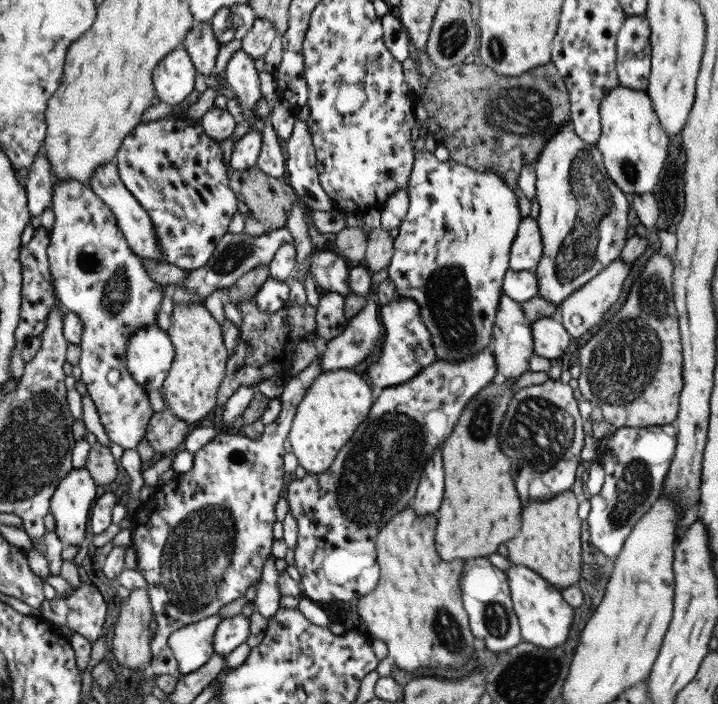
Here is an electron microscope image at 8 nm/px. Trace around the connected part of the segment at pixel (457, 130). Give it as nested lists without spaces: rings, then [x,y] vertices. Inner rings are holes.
[[[553,63],[544,64],[538,68],[534,68],[525,72],[523,75],[517,77],[507,77],[506,75],[498,75],[492,69],[486,66],[478,66],[478,64],[456,64],[452,68],[448,69],[436,69],[436,72],[432,75],[430,79],[425,79],[424,83],[424,93],[419,95],[421,99],[422,106],[426,109],[428,113],[428,130],[430,130],[431,136],[433,136],[440,145],[446,146],[450,151],[450,159],[454,160],[458,164],[466,165],[469,168],[478,171],[484,170],[494,170],[496,171],[514,190],[517,186],[517,178],[519,177],[520,170],[523,166],[528,166],[528,164],[535,164],[536,160],[540,158],[542,150],[544,150],[544,145],[546,139],[552,136],[558,130],[560,125],[571,124],[571,118],[569,115],[569,96],[568,89],[565,88],[564,79],[557,72],[556,67]]]

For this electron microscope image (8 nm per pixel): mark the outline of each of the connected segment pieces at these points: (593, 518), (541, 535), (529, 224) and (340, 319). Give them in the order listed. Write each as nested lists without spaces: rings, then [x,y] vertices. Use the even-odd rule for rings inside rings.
[[[674,424],[644,428],[624,427],[616,429],[616,432],[599,439],[597,442],[597,459],[604,464],[605,481],[598,495],[592,496],[589,500],[592,508],[587,519],[588,532],[594,547],[603,552],[610,560],[615,561],[618,558],[618,553],[636,526],[636,522],[660,498],[666,475],[675,455],[676,433],[677,428]]]
[[[568,489],[551,500],[530,501],[523,506],[520,531],[512,540],[505,542],[508,561],[516,566],[530,568],[559,590],[576,585],[582,572],[582,520],[578,516],[580,500]]]
[[[524,217],[514,237],[510,256],[509,270],[534,271],[542,258],[543,244],[537,220]]]
[[[321,292],[320,305],[315,314],[315,332],[322,340],[333,340],[346,328],[345,298],[334,292]]]

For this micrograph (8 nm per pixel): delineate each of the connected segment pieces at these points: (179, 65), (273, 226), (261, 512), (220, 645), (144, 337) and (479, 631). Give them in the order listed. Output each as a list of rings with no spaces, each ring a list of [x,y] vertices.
[[[170,52],[152,71],[156,96],[169,105],[182,104],[195,92],[196,68],[188,52]]]
[[[257,166],[249,170],[229,170],[229,187],[237,196],[240,214],[244,216],[244,233],[248,235],[262,235],[286,227],[286,220],[296,202],[300,202],[295,190],[287,182],[286,175],[280,178],[269,176]]]
[[[318,355],[308,367],[285,382],[283,393],[276,403],[281,407],[280,414],[272,424],[265,425],[258,438],[248,438],[235,430],[220,432],[193,454],[194,464],[188,472],[179,473],[172,480],[158,486],[152,497],[142,500],[140,507],[134,511],[130,522],[131,547],[137,554],[136,571],[148,583],[146,590],[152,607],[149,624],[152,653],[150,665],[157,676],[170,674],[179,678],[182,675],[168,645],[172,632],[219,614],[223,606],[244,597],[252,584],[260,582],[264,564],[272,556],[271,548],[275,542],[273,526],[277,522],[275,508],[284,490],[284,440],[288,438],[298,404],[322,371],[321,356]]]
[[[242,613],[223,619],[212,642],[215,652],[226,658],[232,650],[247,642],[251,635],[250,626],[250,619]]]
[[[158,325],[140,327],[128,337],[125,351],[132,378],[148,392],[160,390],[175,355],[168,333]]]
[[[476,557],[464,562],[460,588],[463,607],[469,616],[470,631],[484,647],[502,653],[523,642],[520,627],[515,622],[506,572],[493,566],[486,557]]]

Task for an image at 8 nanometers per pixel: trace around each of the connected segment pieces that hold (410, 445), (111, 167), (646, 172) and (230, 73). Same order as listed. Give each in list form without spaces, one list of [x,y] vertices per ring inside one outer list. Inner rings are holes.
[[[484,347],[480,352],[474,353],[471,357],[461,361],[445,361],[436,360],[432,364],[429,364],[424,370],[416,373],[408,382],[397,384],[388,388],[383,388],[382,393],[373,402],[372,408],[368,413],[365,420],[368,422],[362,422],[362,424],[356,429],[353,437],[346,443],[336,455],[331,467],[328,471],[316,474],[307,472],[303,478],[293,480],[288,488],[286,488],[286,501],[290,507],[289,513],[294,516],[297,523],[297,542],[295,548],[295,568],[300,574],[300,588],[302,589],[302,595],[314,601],[317,604],[324,602],[330,602],[330,600],[342,600],[348,602],[349,600],[356,600],[361,596],[371,593],[380,581],[379,565],[377,562],[376,552],[376,536],[378,536],[379,530],[382,530],[390,519],[394,518],[398,512],[402,512],[404,508],[408,508],[416,495],[418,480],[420,480],[420,474],[422,469],[427,463],[428,459],[431,459],[432,453],[436,449],[440,449],[443,442],[448,438],[448,435],[453,431],[454,425],[458,422],[464,407],[467,402],[477,393],[480,392],[497,374],[497,362],[494,353],[490,347]]]
[[[113,162],[96,168],[89,178],[89,187],[104,201],[104,204],[114,214],[118,228],[122,231],[126,242],[131,246],[133,251],[142,259],[163,260],[161,250],[157,243],[154,227],[152,226],[149,214],[142,208],[142,205],[132,196],[132,193],[124,186],[120,180],[117,168]]]
[[[620,85],[608,92],[599,108],[601,133],[596,141],[609,177],[622,192],[651,193],[661,177],[670,138],[659,121],[648,94]]]
[[[240,49],[232,54],[223,74],[228,81],[229,88],[236,94],[237,101],[242,108],[243,118],[248,120],[250,129],[262,127],[262,120],[254,111],[255,104],[262,99],[258,73],[255,60]]]

